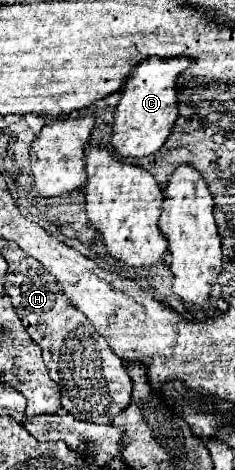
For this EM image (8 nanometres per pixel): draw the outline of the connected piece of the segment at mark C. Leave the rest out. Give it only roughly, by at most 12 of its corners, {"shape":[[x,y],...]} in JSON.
{"shape":[[186,58],[134,66],[114,110],[122,158],[158,152],[178,118]]}

